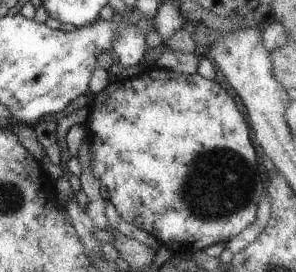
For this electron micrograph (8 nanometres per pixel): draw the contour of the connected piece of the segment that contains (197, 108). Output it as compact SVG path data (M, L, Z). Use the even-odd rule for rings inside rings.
M152 66L141 71L135 78L113 79L99 94L93 94L90 105L81 116L87 124L89 133L89 152L91 168L100 180L106 198L117 209L121 217L135 226L151 232L161 246L172 253L197 255L202 249L207 249L218 243L226 244L244 229L255 223L258 203L266 192L266 172L258 164L258 153L250 137L250 126L244 115L240 113L236 101L228 95L216 81L209 81L198 74L178 76L173 72Z

